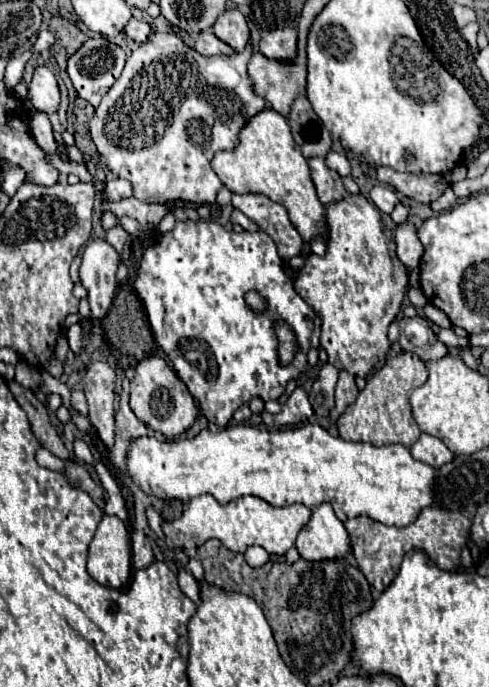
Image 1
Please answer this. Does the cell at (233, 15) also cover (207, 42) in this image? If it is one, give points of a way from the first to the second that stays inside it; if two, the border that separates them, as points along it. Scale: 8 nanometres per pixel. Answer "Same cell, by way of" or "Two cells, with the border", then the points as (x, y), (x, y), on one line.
Two cells, with the border (212, 29), (219, 40), (226, 42), (236, 52)

